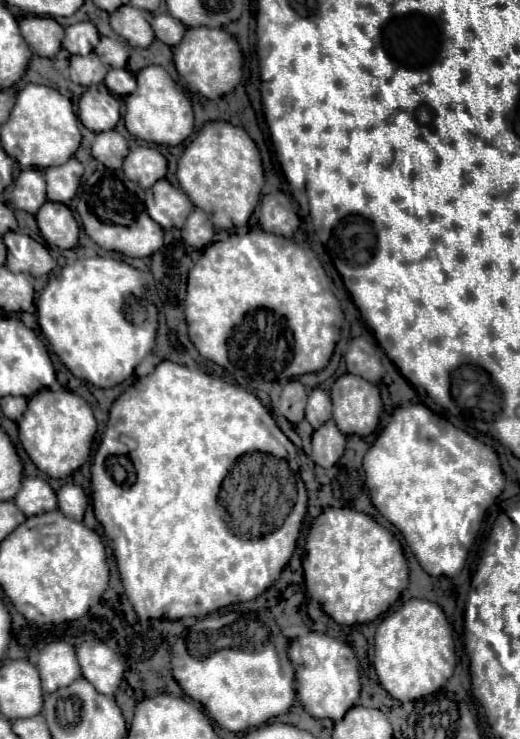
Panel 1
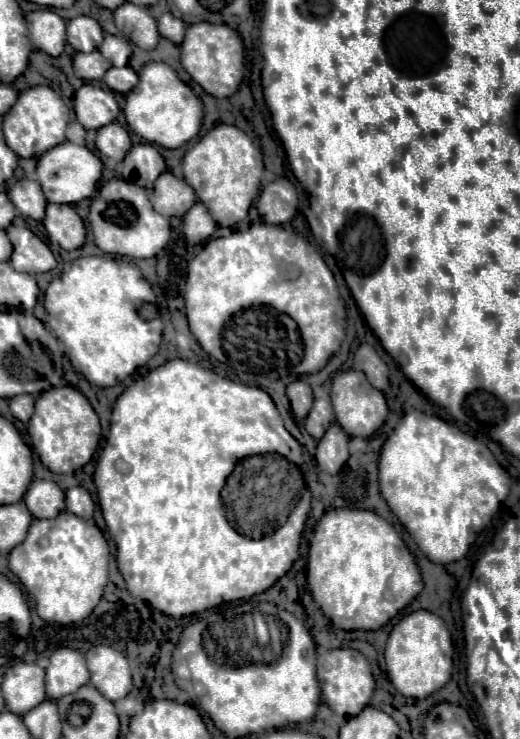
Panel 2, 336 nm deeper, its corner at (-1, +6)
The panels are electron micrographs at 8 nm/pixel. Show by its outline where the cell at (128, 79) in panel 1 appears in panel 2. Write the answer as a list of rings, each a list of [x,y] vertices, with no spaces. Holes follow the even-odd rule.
[[[130,66],[124,68],[110,68],[104,76],[104,82],[110,90],[120,92],[120,94],[128,94],[136,84],[138,84],[138,76]]]

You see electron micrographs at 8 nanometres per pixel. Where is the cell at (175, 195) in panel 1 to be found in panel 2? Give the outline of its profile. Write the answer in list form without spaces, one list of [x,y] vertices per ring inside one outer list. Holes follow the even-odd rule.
[[[164,172],[156,178],[154,200],[160,206],[158,210],[164,216],[182,218],[188,212],[188,208],[192,208],[192,204],[196,204],[196,194],[184,180],[176,178],[170,172]]]

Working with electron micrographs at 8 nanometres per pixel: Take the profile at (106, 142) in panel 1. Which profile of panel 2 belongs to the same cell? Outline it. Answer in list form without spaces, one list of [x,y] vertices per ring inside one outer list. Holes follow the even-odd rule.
[[[112,122],[112,124],[106,124],[104,128],[98,130],[96,148],[100,150],[100,154],[104,154],[108,158],[114,158],[116,162],[122,162],[126,152],[130,150],[130,146],[132,146],[130,136],[120,124]]]

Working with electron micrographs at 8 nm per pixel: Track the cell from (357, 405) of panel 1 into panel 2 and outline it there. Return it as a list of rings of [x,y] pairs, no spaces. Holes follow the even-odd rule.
[[[358,370],[338,372],[332,380],[330,396],[332,396],[332,406],[334,406],[336,420],[344,428],[344,432],[348,432],[348,436],[370,438],[382,426],[382,422],[388,416],[388,406],[386,406],[384,394],[380,390],[376,390],[374,386],[370,386],[366,376]]]

